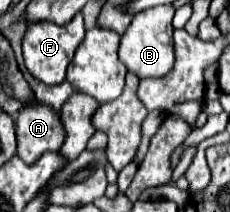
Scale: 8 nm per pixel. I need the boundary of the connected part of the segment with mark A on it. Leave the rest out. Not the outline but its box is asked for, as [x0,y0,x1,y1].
[16,104,64,164]

